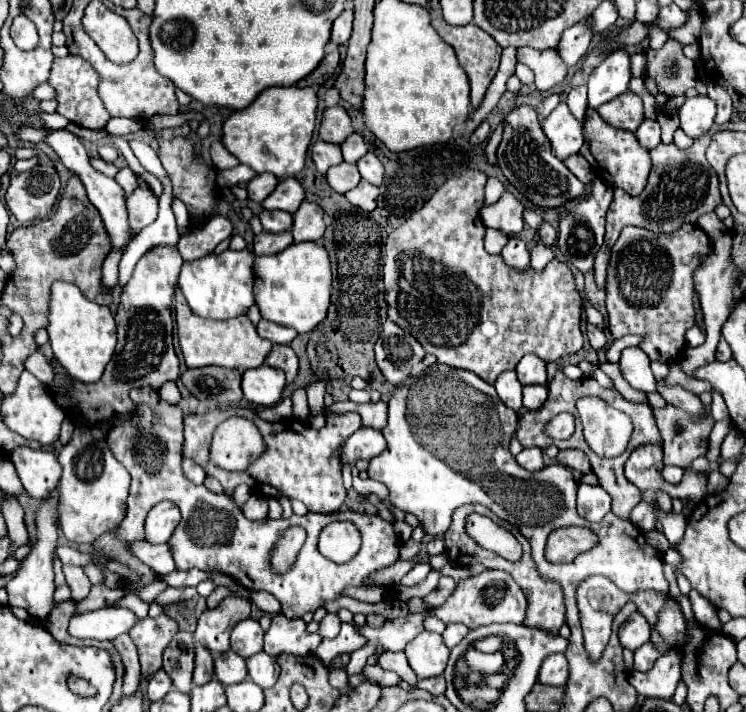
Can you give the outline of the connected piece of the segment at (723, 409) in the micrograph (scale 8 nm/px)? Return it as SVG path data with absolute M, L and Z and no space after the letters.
M715 392L712 394L712 407L710 415L715 421L729 420L729 413L722 396Z

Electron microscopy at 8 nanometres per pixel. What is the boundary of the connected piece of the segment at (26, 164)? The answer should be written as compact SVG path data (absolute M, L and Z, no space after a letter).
M30 158L30 160L16 160L16 162L14 162L14 166L8 170L6 178L8 178L8 180L12 180L12 176L22 174L22 172L26 172L26 170L34 168L36 164L38 164L38 160L36 160L36 158Z

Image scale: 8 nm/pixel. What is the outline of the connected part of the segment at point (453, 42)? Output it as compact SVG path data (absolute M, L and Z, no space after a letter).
M436 16L432 20L432 26L436 28L436 32L456 50L458 54L458 60L462 64L462 68L466 70L468 78L470 78L470 86L472 86L472 92L470 92L470 102L472 102L472 108L476 110L482 100L484 100L484 94L492 82L492 78L496 76L496 70L498 70L498 62L500 62L500 54L502 54L502 48L498 48L498 44L494 44L494 40L490 40L490 36L486 36L486 32L482 32L482 28L478 28L476 24L468 24L468 26L450 26L444 22L442 16Z

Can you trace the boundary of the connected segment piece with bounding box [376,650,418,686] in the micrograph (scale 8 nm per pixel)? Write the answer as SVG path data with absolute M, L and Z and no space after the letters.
M382 652L380 656L378 656L378 662L376 662L382 670L392 670L392 672L396 672L402 680L406 680L410 686L416 686L416 682L418 682L418 678L416 678L416 674L412 672L412 668L410 668L410 664L408 664L408 660L406 660L406 654L404 652Z

